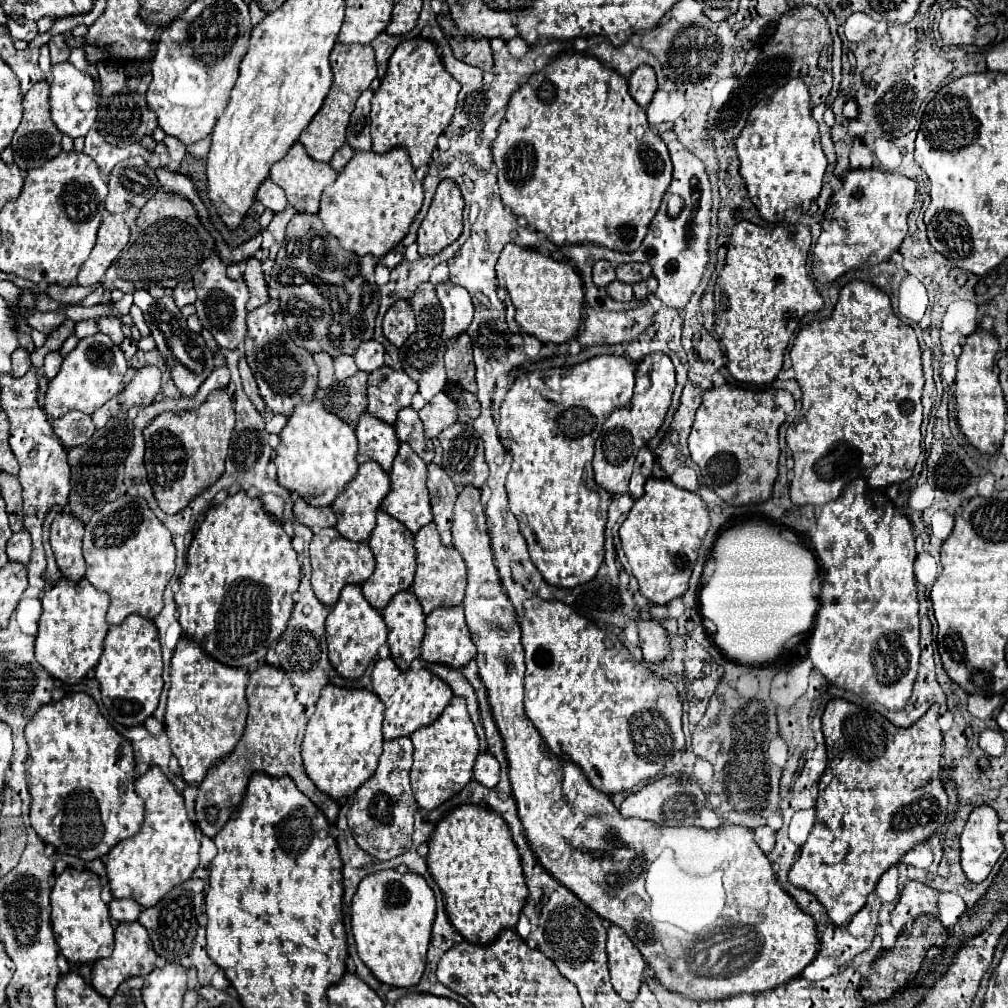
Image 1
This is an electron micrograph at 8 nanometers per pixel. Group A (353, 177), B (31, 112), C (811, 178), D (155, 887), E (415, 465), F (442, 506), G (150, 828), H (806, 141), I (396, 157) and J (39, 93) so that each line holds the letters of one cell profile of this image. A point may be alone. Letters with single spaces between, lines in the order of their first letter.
A I
B J
C H
D G
E
F

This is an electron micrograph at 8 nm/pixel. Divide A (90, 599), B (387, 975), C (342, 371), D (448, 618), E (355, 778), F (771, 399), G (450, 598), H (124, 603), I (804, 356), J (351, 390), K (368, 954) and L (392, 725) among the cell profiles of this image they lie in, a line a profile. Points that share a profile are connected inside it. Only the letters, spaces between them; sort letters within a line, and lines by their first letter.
A
B K
C
D
E
F
G
H
I
J
L

